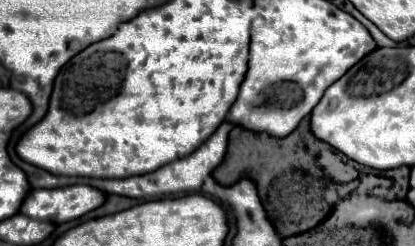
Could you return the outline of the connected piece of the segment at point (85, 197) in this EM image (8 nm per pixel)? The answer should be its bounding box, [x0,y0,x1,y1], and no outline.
[19,185,105,223]

